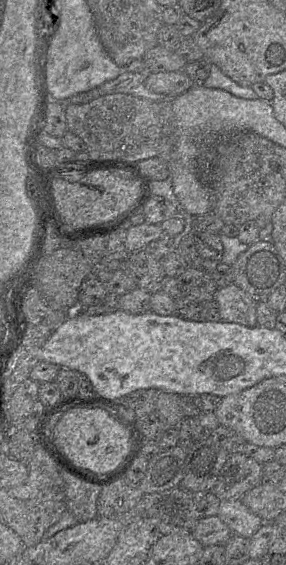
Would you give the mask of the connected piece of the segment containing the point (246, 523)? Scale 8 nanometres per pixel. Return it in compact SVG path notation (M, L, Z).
M241 499L222 500L218 517L229 527L232 534L245 539L250 539L265 524Z

